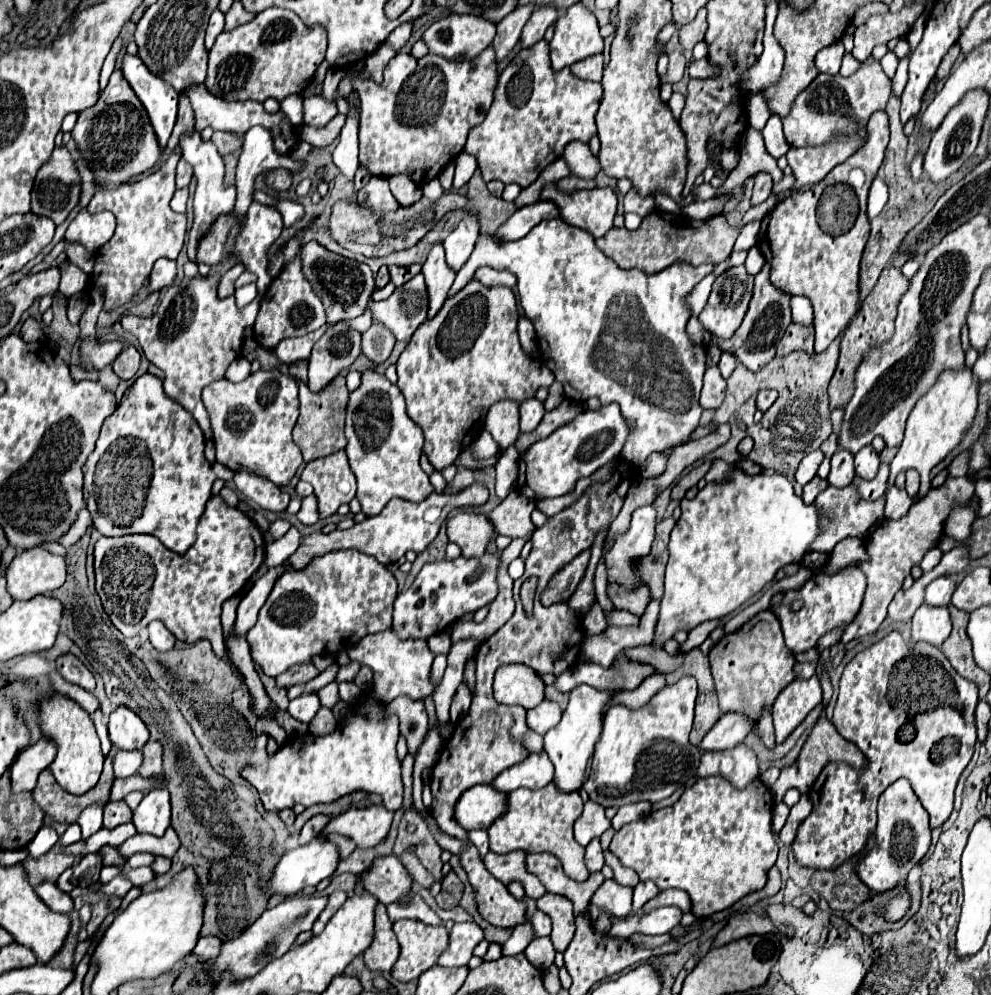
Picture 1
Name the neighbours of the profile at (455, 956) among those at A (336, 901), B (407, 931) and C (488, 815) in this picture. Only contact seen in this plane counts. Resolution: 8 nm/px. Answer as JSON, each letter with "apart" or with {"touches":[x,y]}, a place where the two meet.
{"A":"apart","B":{"touches":[445,949]},"C":"apart"}

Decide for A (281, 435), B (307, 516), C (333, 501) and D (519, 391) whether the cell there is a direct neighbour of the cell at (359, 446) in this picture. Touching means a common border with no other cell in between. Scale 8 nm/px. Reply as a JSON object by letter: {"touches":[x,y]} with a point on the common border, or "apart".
{"A":"apart","B":"apart","C":{"touches":[351,470]},"D":{"touches":[410,416]}}

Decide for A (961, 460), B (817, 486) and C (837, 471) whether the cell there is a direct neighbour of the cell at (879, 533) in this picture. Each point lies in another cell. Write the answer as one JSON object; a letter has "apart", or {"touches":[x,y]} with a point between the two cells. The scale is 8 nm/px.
{"A":{"touches":[958,477]},"B":"apart","C":"apart"}

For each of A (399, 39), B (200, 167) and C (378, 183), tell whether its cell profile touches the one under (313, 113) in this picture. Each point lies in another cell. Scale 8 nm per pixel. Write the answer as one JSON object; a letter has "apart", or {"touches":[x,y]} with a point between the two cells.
{"A":"apart","B":"apart","C":"apart"}

